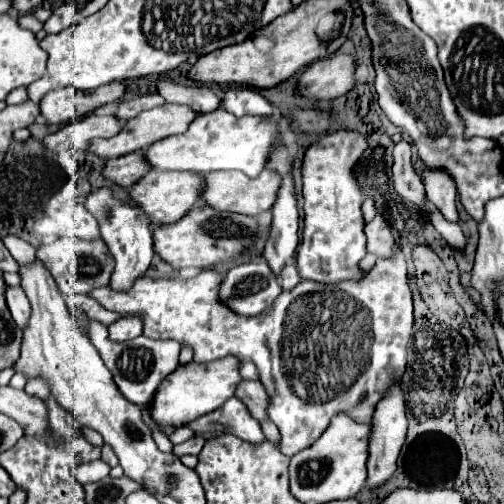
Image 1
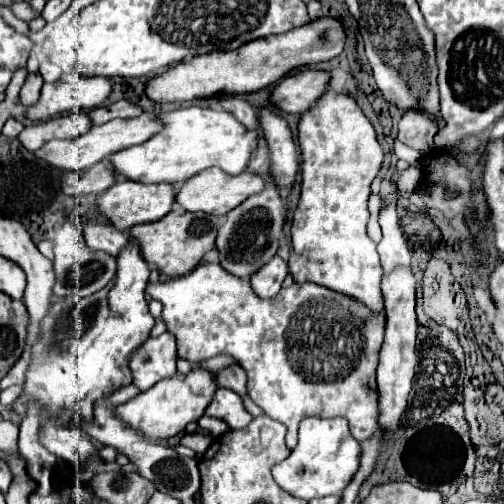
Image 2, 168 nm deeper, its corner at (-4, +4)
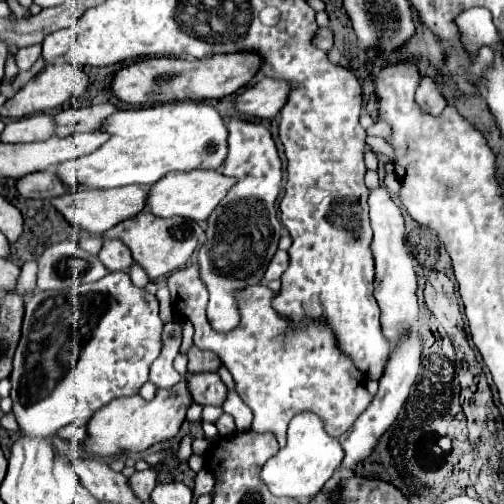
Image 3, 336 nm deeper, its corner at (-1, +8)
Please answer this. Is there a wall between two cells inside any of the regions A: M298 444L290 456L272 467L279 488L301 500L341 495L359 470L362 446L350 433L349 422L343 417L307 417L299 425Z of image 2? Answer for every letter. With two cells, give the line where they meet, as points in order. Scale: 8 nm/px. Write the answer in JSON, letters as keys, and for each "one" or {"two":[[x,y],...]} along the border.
{"A":"one"}

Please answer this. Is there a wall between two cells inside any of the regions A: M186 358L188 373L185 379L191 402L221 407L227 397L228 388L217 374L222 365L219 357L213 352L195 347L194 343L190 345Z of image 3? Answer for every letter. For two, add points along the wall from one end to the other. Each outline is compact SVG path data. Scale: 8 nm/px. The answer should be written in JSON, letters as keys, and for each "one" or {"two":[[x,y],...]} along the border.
{"A":{"two":[[188,373],[203,371],[213,371],[216,373]]}}

